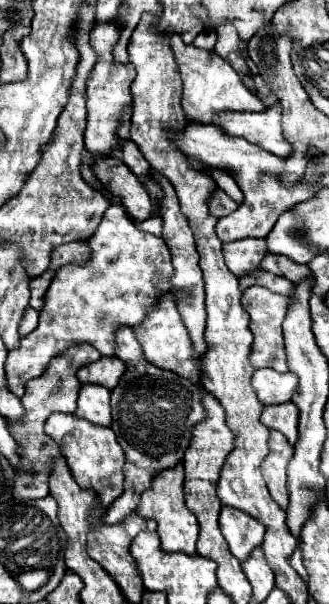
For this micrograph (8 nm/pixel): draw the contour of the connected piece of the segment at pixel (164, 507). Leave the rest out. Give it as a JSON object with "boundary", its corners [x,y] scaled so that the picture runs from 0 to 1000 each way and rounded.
{"boundary":[[[538,765],[532,772],[489,778],[471,785],[459,808],[429,818],[429,831],[416,838],[416,851],[435,858],[477,861],[477,884],[489,891],[489,907],[502,914],[562,914],[593,917],[593,897],[605,887],[605,868],[599,858],[568,844],[562,821],[556,821],[556,765]]]}

